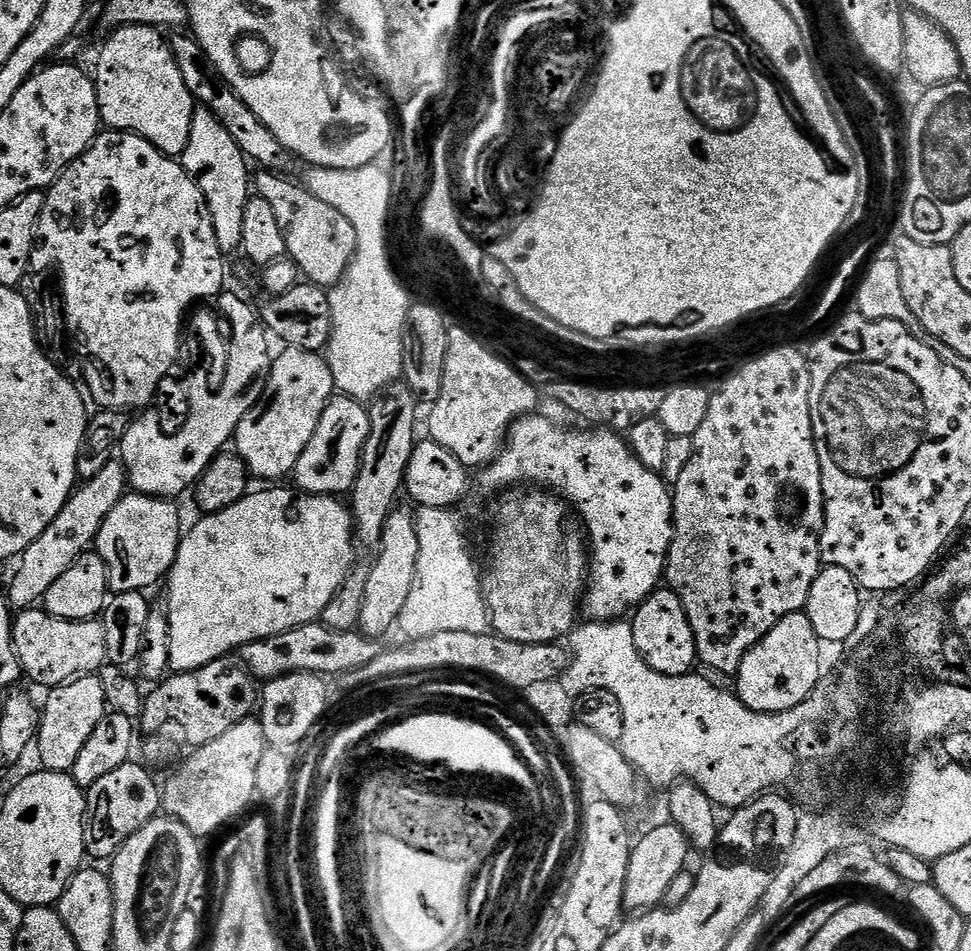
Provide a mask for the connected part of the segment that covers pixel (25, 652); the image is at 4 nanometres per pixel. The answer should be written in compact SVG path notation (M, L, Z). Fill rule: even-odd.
M43 607L25 608L15 613L12 621L12 637L14 650L20 663L21 673L29 676L36 684L41 684L44 690L51 690L66 684L69 680L76 680L80 676L91 676L99 673L100 667L105 667L108 655L106 654L106 630L102 630L100 620L63 620L57 616L50 616Z

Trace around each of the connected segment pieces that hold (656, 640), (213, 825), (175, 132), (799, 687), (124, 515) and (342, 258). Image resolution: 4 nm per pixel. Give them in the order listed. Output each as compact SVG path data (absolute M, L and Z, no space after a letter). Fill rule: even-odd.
M667 586L657 587L651 592L640 607L631 613L630 623L634 630L634 646L638 654L658 674L667 676L686 676L697 667L698 657L694 630L690 630L690 618L686 618L686 606L682 606L682 598L674 594Z
M259 719L238 722L220 738L197 747L193 756L162 784L162 808L172 819L182 822L197 838L212 836L248 808L257 795L255 778L258 762L266 747L264 727Z
M130 24L115 29L100 52L100 61L96 64L96 72L94 71L96 97L101 121L109 129L133 132L135 136L149 140L164 155L180 158L186 150L186 142L190 142L194 101L190 90L186 90L186 82L182 82L182 74L178 71L178 62L174 62L169 41L163 40L159 34L161 35L155 27L146 24Z
M807 611L795 612L770 634L763 636L742 658L740 671L735 673L734 691L740 701L755 712L785 712L798 706L812 695L812 691L822 679L820 673L820 648L822 642L810 626Z
M125 494L118 502L118 506L114 506L114 510L110 510L110 514L106 514L96 535L94 551L99 554L106 566L108 587L113 593L144 592L149 590L148 588L154 587L159 580L161 583L172 571L172 563L176 561L182 539L180 512L172 504L175 503L168 498Z
M272 170L257 173L254 176L255 195L266 198L274 210L278 226L282 229L282 238L286 238L287 255L300 268L301 277L309 284L331 289L344 277L356 254L354 226L350 226L350 222L340 211L334 210L334 206L322 202L322 198L314 198L303 183L291 184Z

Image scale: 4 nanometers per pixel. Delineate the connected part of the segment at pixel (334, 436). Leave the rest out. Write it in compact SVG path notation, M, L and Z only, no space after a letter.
M336 394L328 401L326 410L322 414L322 418L318 422L318 430L314 430L314 438L310 438L310 442L306 442L306 450L302 450L302 454L296 463L294 473L295 487L301 493L309 496L334 496L337 498L351 493L354 482L360 473L360 459L364 453L364 447L368 441L368 435L372 432L372 417L369 409L365 407L361 401L351 400L346 395Z

